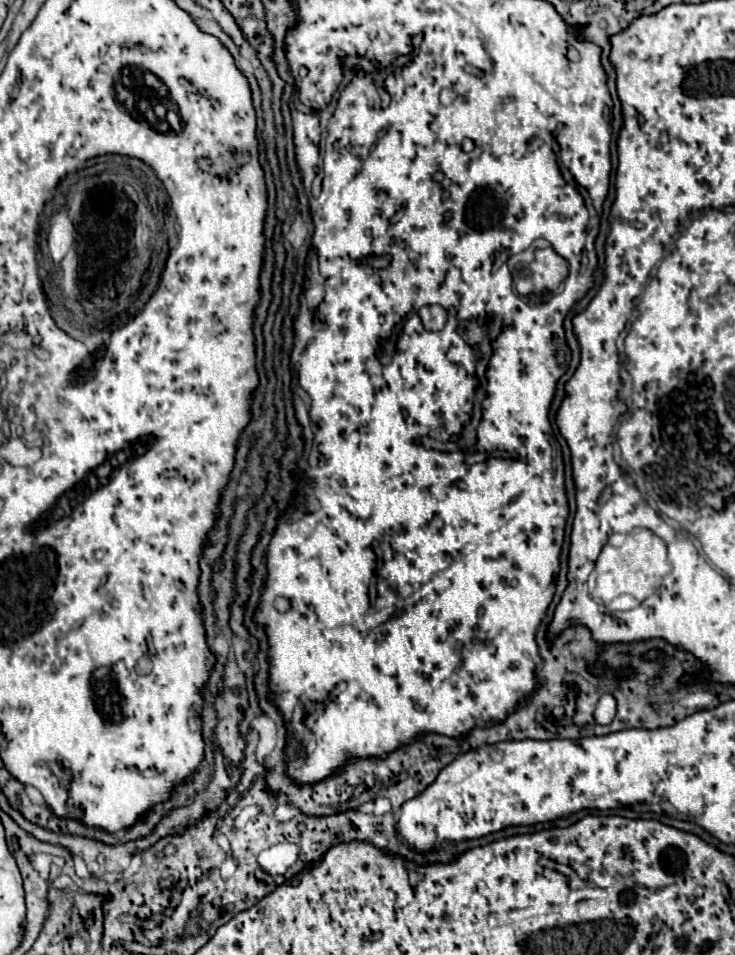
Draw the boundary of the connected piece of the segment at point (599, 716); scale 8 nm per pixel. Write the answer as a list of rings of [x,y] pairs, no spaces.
[[[606,695],[606,697],[600,697],[598,705],[596,705],[596,711],[594,711],[594,717],[600,725],[606,725],[614,719],[616,715],[616,699],[612,695]]]

